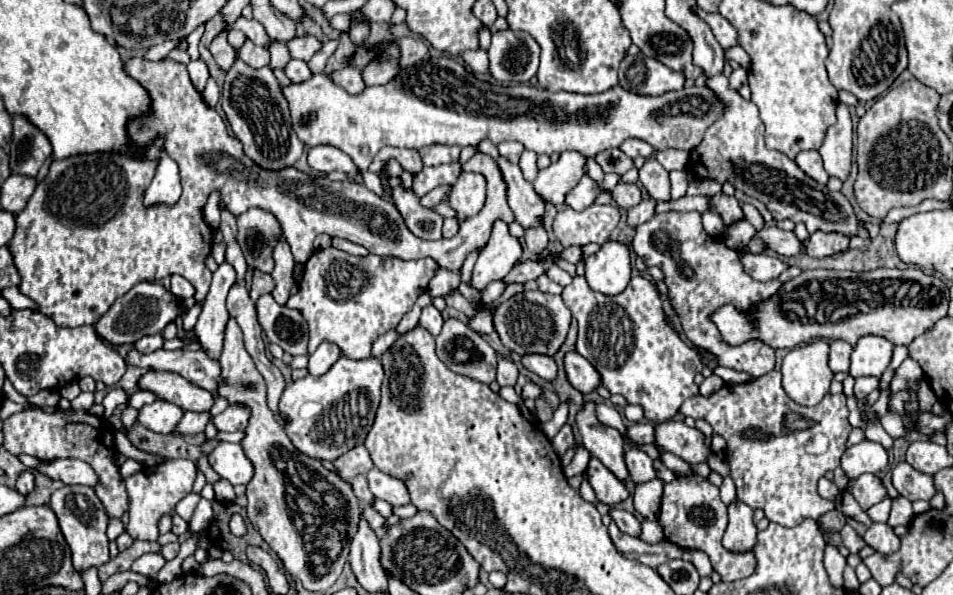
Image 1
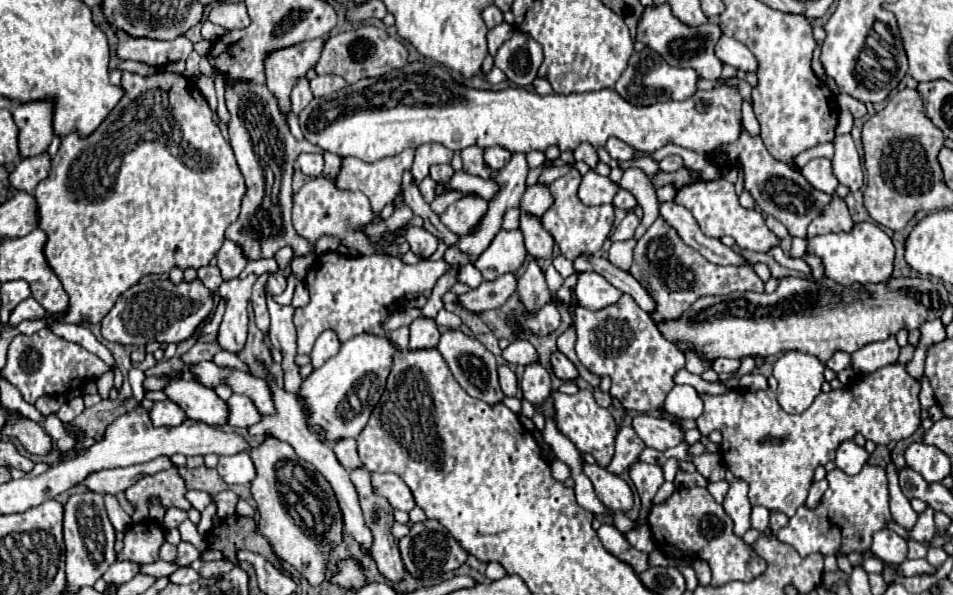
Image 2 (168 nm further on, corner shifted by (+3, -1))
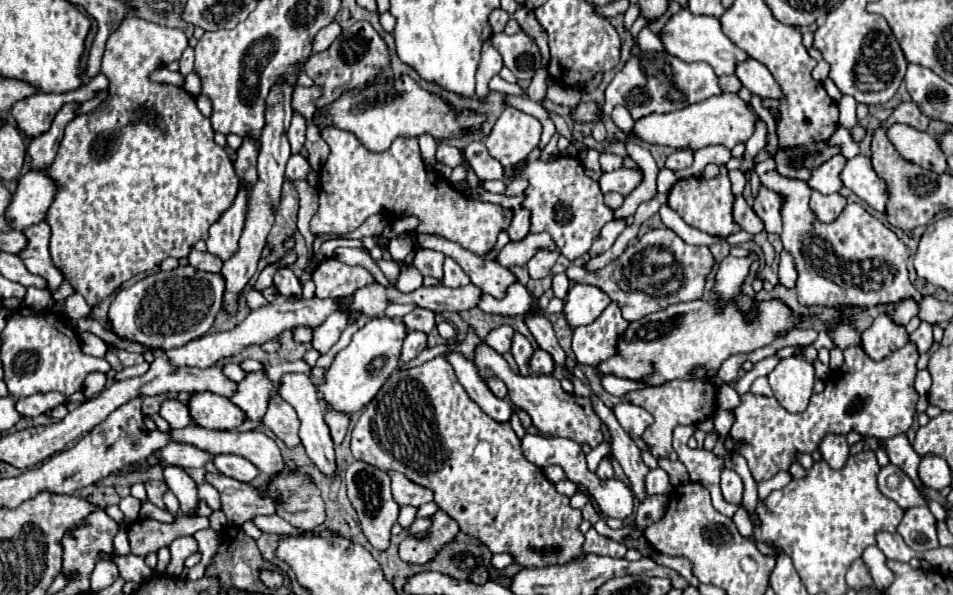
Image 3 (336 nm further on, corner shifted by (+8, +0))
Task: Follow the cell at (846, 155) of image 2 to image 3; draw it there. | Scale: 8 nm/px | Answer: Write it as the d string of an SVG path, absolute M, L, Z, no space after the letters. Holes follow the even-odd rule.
M857 155L849 159L845 169L841 171L841 181L871 209L885 213L889 203L889 191L885 187L885 181L873 171L869 157Z

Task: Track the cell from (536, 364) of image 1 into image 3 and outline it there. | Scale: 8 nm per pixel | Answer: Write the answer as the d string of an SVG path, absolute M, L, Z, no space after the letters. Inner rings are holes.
M501 325L489 331L489 335L485 337L485 343L491 345L497 353L507 353L511 349L511 337L513 337L513 327Z

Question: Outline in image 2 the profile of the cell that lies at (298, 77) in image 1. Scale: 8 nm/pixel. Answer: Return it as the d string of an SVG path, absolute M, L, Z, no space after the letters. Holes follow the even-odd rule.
M306 78L298 80L298 84L294 84L294 88L292 88L292 98L290 98L294 112L298 114L302 108L306 108L312 98L314 98L314 96L312 96L312 92L310 92L308 80L306 80Z

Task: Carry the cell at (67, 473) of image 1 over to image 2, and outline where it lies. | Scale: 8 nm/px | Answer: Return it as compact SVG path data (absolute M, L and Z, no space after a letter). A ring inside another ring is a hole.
M158 456L146 464L134 464L130 468L108 468L102 472L92 472L90 476L86 476L86 480L82 480L82 486L98 494L118 494L118 492L124 492L142 476L156 474L170 466L172 462L166 456Z

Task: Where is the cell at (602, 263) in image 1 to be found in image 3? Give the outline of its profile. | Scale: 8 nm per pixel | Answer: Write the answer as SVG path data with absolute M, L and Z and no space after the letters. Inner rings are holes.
M573 285L567 295L567 303L563 307L565 321L571 329L593 323L603 309L611 303L611 299L593 285Z

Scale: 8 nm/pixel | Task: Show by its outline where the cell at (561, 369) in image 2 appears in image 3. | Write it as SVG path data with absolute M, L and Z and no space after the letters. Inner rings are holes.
M535 349L533 355L531 355L531 359L529 359L529 367L531 367L533 373L551 375L555 363L553 363L553 359L551 359L551 355L549 355L547 351L543 351L543 349Z

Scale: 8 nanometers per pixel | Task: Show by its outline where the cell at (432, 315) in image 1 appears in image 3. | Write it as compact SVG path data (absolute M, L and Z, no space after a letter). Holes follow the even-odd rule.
M409 331L405 341L403 341L403 353L401 361L411 361L415 359L423 349L427 347L427 335L421 331Z

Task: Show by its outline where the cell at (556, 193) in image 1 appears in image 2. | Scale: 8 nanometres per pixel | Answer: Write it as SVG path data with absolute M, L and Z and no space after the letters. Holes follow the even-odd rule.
M532 184L526 188L524 196L522 196L522 202L520 202L520 208L528 214L534 214L534 216L542 216L550 204L554 204L554 196L550 196L550 188L546 184Z

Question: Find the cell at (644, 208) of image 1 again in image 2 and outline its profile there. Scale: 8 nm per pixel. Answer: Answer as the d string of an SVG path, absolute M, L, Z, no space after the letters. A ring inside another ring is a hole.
M628 212L626 218L616 226L612 240L630 240L638 226L640 226L640 218L634 212Z

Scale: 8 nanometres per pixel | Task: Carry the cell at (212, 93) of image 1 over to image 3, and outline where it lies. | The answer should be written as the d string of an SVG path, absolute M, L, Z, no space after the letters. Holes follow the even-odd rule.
M191 72L185 77L184 89L195 96L199 95L201 91L201 81L195 72Z

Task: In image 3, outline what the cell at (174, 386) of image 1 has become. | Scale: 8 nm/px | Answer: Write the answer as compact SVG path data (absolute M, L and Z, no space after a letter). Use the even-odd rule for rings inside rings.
M193 393L189 399L189 411L193 423L205 429L233 429L245 421L245 411L241 411L227 397L215 393Z

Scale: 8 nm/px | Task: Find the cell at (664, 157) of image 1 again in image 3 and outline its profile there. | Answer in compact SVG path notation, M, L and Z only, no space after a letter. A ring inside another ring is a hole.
M675 151L667 157L667 163L665 167L675 171L675 169L685 169L685 167L691 167L693 165L693 153L691 151Z

